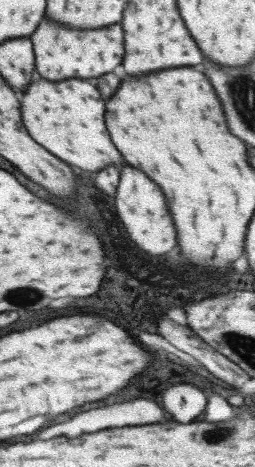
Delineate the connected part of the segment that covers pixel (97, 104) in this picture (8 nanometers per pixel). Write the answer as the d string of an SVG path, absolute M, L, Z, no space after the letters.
M36 80L30 82L24 92L18 93L18 102L22 122L30 138L62 162L84 172L98 172L106 166L122 170L122 156L110 142L104 128L104 102L92 84L84 80L62 80L56 84Z

